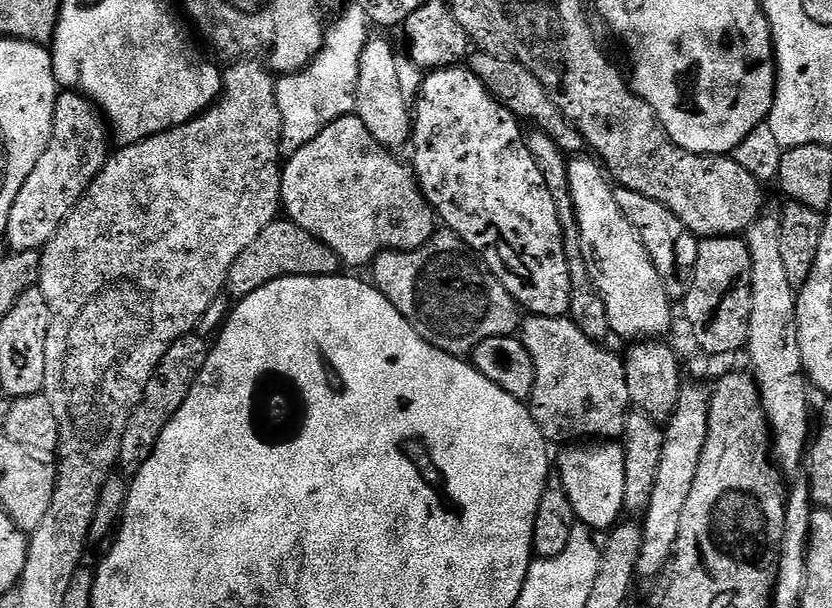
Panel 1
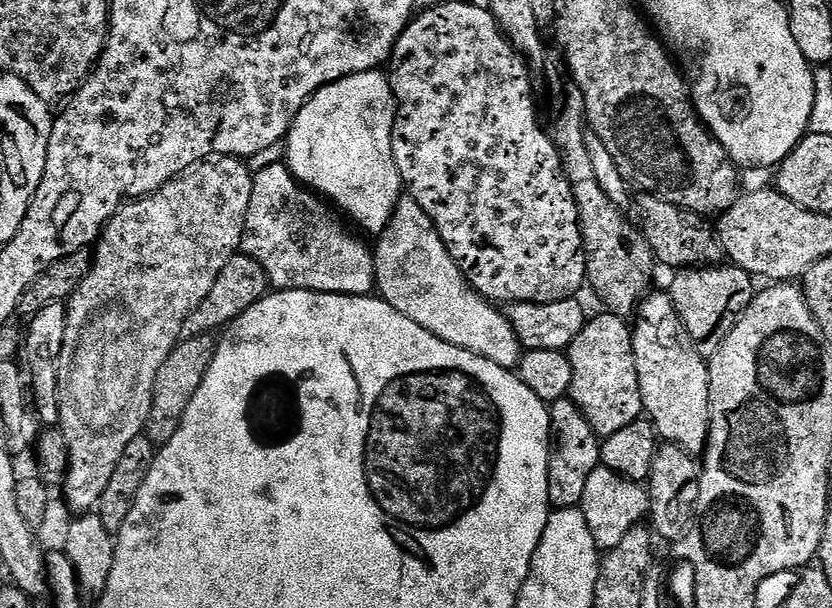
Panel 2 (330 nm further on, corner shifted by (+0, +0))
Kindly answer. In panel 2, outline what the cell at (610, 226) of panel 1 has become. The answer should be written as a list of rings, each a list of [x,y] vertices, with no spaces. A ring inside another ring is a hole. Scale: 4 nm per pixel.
[[[649,295],[641,303],[634,316],[632,328],[632,345],[634,346],[634,362],[638,366],[638,382],[647,419],[655,428],[661,441],[669,440],[688,452],[703,453],[708,447],[708,360],[698,354],[678,310],[672,304],[671,295]]]

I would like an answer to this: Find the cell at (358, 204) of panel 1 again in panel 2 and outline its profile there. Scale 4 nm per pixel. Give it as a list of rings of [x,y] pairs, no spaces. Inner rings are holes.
[[[287,163],[268,164],[261,172],[257,171],[253,175],[250,206],[246,210],[246,222],[240,246],[266,280],[268,275],[267,283],[269,285],[272,283],[273,289],[282,292],[310,290],[343,296],[373,295],[376,286],[376,258],[373,249],[369,245],[367,248],[355,236],[357,235],[355,231],[347,232],[343,223],[345,224],[345,221],[319,195],[313,194],[292,175]]]

